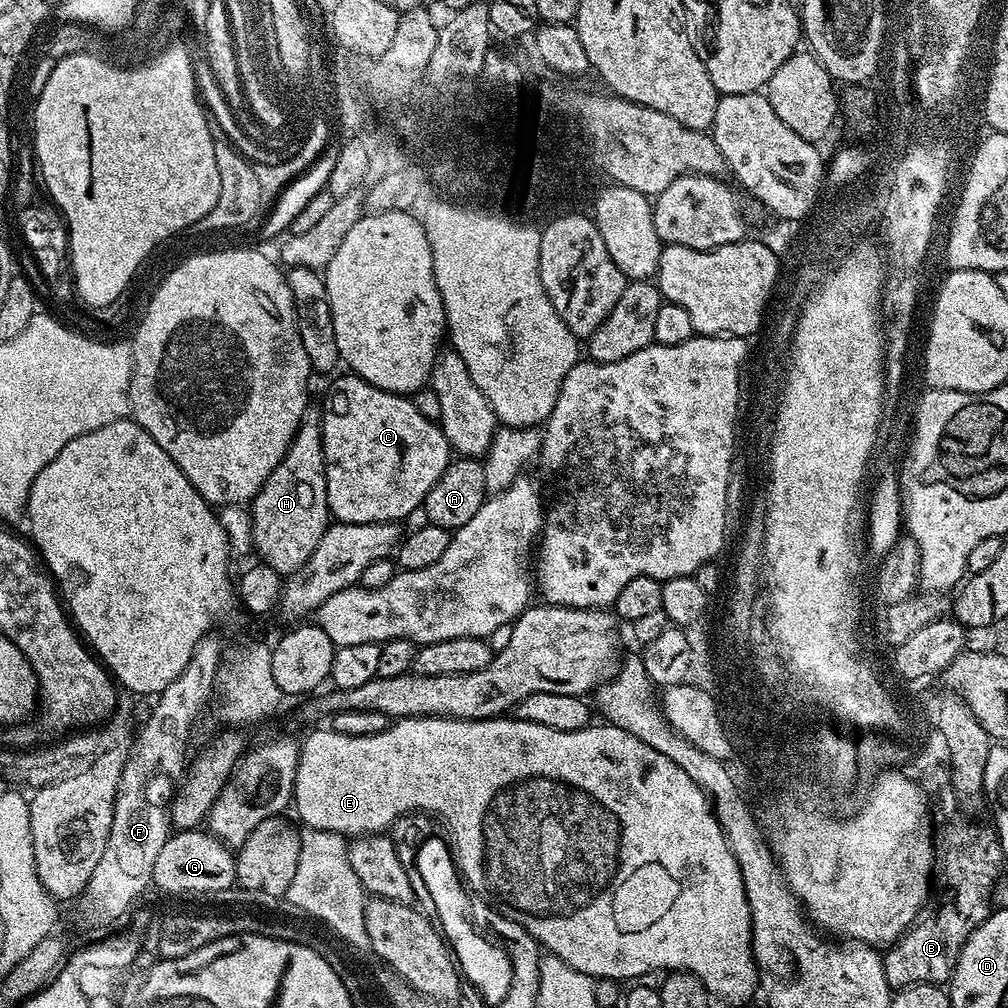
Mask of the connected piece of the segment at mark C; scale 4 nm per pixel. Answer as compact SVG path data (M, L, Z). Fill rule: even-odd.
M355 374L343 375L337 375L335 377L337 380L329 386L328 393L324 396L324 404L322 403L322 419L320 421L322 438L324 439L326 498L328 499L328 510L331 519L342 524L373 524L374 522L391 524L393 522L404 522L404 519L415 508L417 511L423 505L430 486L434 486L434 482L438 482L438 478L442 478L446 466L450 463L450 449L444 437L444 431L442 431L437 421L430 418L422 418L422 414L418 414L418 410L414 407L408 396L399 396L393 392L378 390L373 384L366 382L363 378Z

